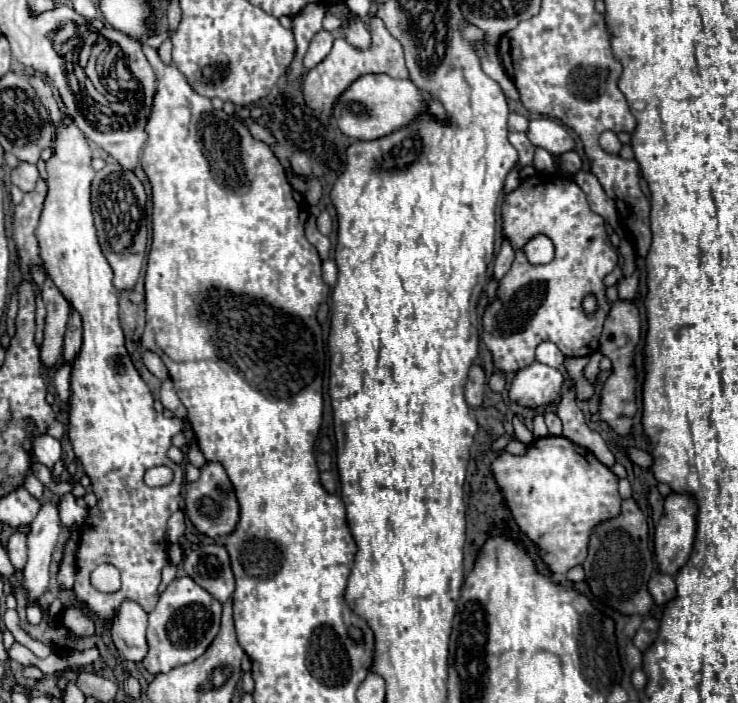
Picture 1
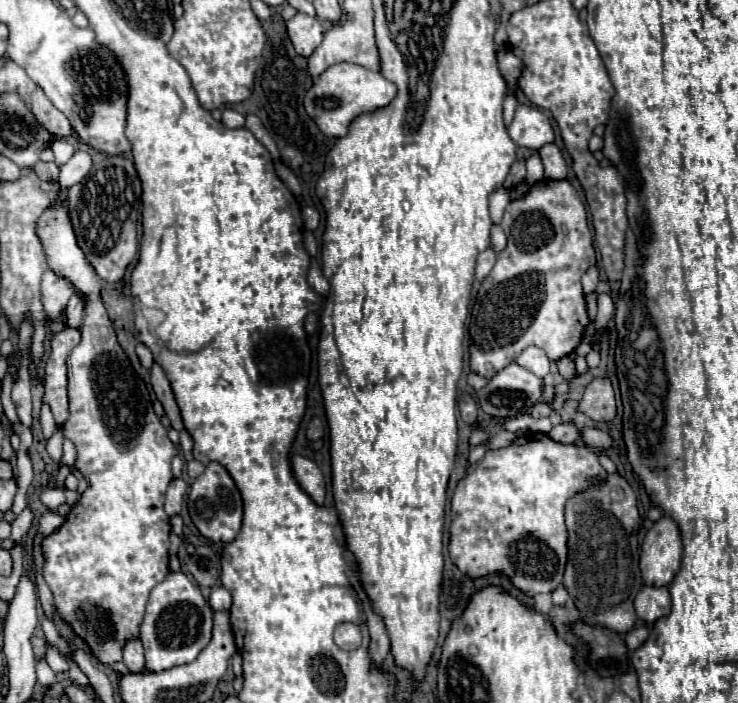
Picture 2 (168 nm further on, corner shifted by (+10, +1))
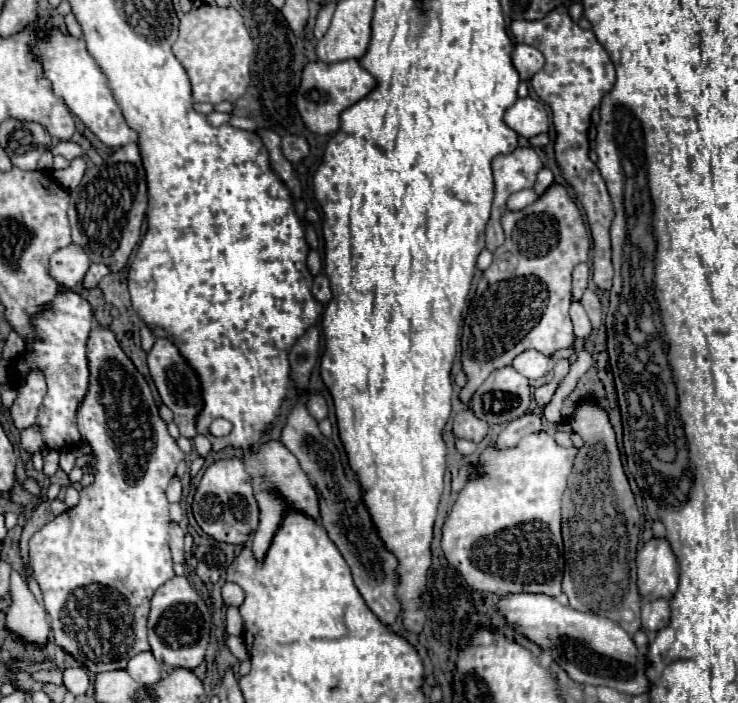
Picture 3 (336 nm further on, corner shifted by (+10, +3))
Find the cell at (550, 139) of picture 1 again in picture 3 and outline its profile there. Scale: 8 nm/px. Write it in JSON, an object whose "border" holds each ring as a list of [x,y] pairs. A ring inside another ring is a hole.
{"border":[[[517,98],[517,102],[505,110],[505,124],[519,136],[531,138],[547,132],[549,118],[541,100]]]}

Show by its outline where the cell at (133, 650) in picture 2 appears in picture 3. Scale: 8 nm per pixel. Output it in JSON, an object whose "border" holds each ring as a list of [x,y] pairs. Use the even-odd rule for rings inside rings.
{"border":[[[141,652],[133,660],[129,660],[127,672],[139,684],[157,684],[157,680],[161,680],[161,666],[151,652]]]}

